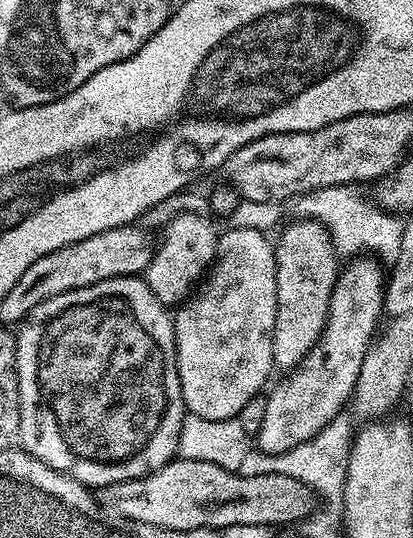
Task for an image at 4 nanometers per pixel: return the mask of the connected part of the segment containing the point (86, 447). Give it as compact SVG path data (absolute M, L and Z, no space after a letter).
M143 277L111 278L86 288L74 288L50 300L42 300L19 323L16 336L16 371L18 372L18 396L20 397L20 441L19 445L28 454L34 455L42 464L54 468L63 474L69 474L74 480L89 488L109 486L115 482L125 482L141 478L151 470L162 468L177 457L180 448L180 433L186 417L184 397L180 387L180 377L176 367L176 323L169 307L154 296Z

